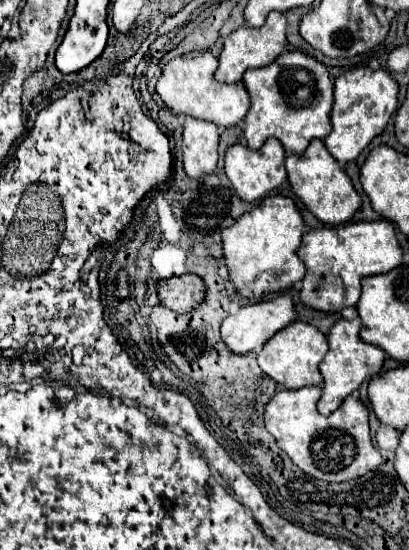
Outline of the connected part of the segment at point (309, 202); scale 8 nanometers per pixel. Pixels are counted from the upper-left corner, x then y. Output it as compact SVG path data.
M312 140L310 146L306 148L306 154L290 154L286 156L286 172L288 172L288 182L292 186L292 192L304 202L304 206L324 224L338 226L342 222L348 222L354 212L360 208L362 200L358 192L354 190L350 178L346 172L340 168L340 164L328 154L326 146L322 140Z

